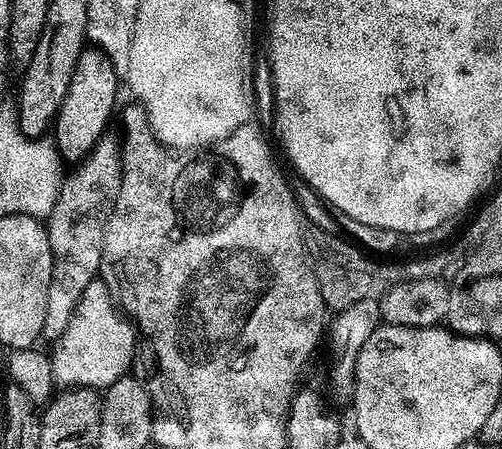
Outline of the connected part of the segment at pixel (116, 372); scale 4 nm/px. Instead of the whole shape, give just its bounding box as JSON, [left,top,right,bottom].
[49,279,136,390]

